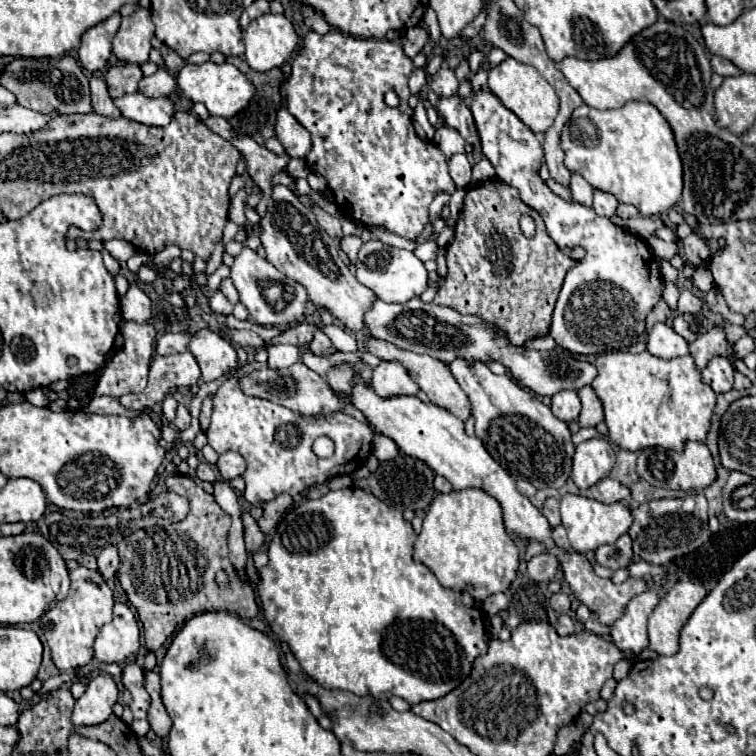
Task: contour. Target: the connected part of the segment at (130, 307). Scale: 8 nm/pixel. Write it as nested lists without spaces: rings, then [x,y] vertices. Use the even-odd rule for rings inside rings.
[[[137,281],[129,283],[129,289],[127,289],[127,293],[123,297],[123,303],[121,303],[121,311],[123,311],[123,317],[127,321],[143,323],[151,317],[151,299],[141,289],[141,285]]]

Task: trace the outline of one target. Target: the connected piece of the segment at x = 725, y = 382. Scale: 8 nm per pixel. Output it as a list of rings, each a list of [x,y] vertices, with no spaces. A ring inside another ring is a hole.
[[[713,357],[705,369],[701,371],[703,373],[703,381],[715,391],[715,393],[725,393],[733,387],[733,373],[735,373],[735,367],[731,365],[731,361],[727,357]]]

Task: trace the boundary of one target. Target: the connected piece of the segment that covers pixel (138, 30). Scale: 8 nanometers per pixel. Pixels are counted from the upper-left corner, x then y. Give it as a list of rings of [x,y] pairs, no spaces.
[[[139,7],[133,15],[123,17],[121,27],[113,37],[113,55],[125,63],[147,63],[153,33],[155,25],[151,23],[151,13]]]

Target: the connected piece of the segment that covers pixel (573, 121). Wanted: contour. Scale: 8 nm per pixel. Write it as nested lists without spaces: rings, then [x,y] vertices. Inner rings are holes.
[[[627,103],[621,109],[593,109],[581,105],[573,111],[571,119],[563,127],[563,151],[565,163],[571,173],[585,177],[595,189],[607,191],[617,197],[619,203],[631,203],[639,209],[643,217],[661,215],[669,211],[683,191],[683,163],[675,143],[675,135],[667,119],[651,103]]]

